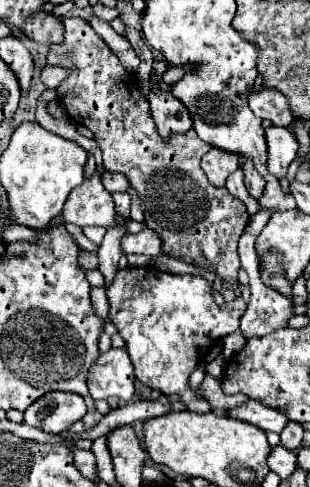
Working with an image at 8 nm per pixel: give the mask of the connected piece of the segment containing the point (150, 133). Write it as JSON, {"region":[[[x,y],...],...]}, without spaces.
{"region":[[[68,16],[64,18],[64,28],[66,28],[64,42],[58,46],[50,46],[48,64],[72,70],[72,74],[56,88],[60,102],[66,106],[66,112],[72,116],[72,120],[86,126],[94,134],[94,142],[102,150],[104,168],[126,174],[130,184],[138,190],[138,196],[142,198],[142,204],[144,204],[146,226],[156,230],[162,236],[164,250],[172,258],[178,258],[184,262],[192,262],[198,266],[206,262],[210,264],[206,268],[214,270],[222,280],[236,284],[238,268],[240,268],[238,238],[242,236],[246,224],[250,222],[250,216],[246,212],[246,206],[240,200],[232,198],[226,188],[210,186],[206,174],[202,172],[200,160],[210,150],[210,144],[202,142],[198,134],[194,134],[194,130],[172,136],[168,142],[164,142],[156,132],[154,122],[150,120],[150,108],[140,94],[138,78],[124,70],[120,60],[112,54],[106,42],[94,32],[90,22],[78,16]]]}

